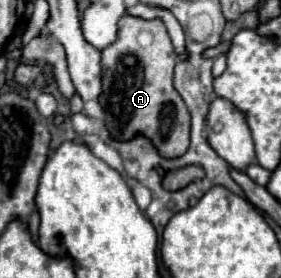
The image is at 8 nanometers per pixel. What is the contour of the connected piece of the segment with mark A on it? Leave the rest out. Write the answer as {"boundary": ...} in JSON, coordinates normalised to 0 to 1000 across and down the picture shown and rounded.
{"boundary":[[[434,58],[420,86],[420,137],[363,180],[363,345],[356,381],[377,410],[377,453],[413,504],[456,504],[477,482],[512,482],[541,504],[555,540],[591,568],[648,561],[676,518],[676,417],[648,345],[619,317],[626,194],[598,108],[577,72],[512,72],[491,58]]]}

